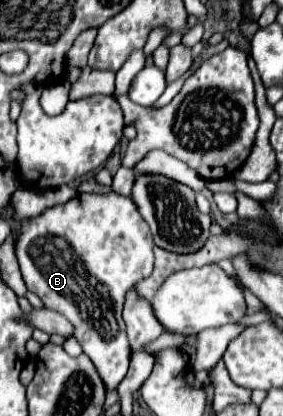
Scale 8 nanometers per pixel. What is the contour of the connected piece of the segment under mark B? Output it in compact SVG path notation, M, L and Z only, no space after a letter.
M78 193L68 203L56 205L44 211L40 217L24 221L20 237L16 241L16 255L22 277L30 291L34 291L44 305L60 311L76 329L76 339L84 353L96 365L106 391L114 391L128 373L130 345L126 337L126 325L122 321L124 295L140 281L150 277L154 269L154 243L148 223L138 213L138 207L130 197L110 193Z

